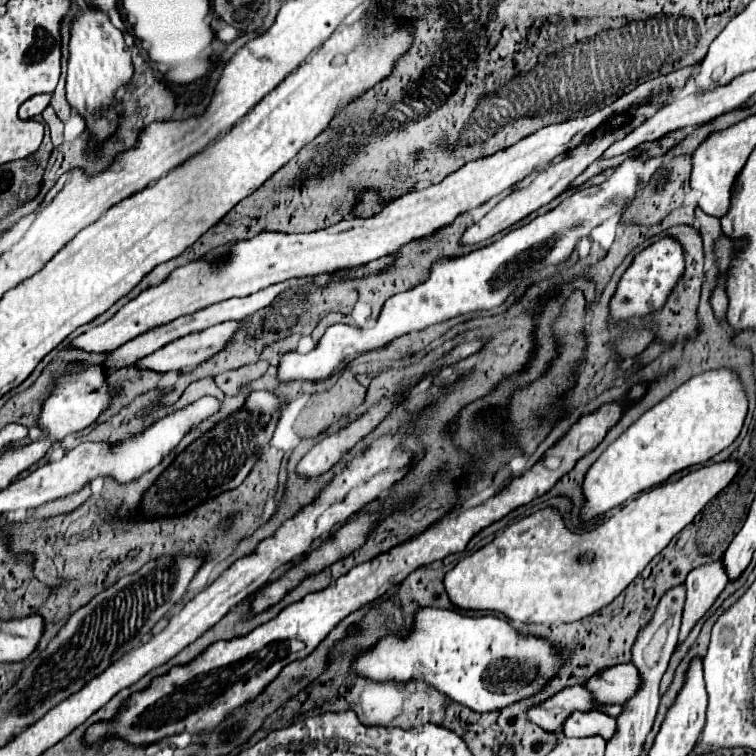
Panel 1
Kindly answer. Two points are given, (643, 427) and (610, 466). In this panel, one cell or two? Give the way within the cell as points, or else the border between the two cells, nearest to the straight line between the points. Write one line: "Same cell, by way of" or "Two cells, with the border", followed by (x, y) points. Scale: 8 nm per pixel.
Same cell, by way of (615, 466)

